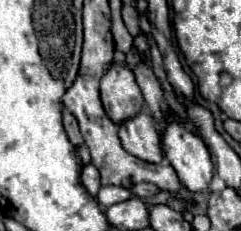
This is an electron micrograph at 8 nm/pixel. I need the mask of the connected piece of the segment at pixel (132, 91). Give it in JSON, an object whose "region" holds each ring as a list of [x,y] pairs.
{"region":[[[116,62],[100,80],[100,96],[106,114],[114,124],[136,116],[144,106],[144,98],[136,84],[134,72],[128,66]]]}

